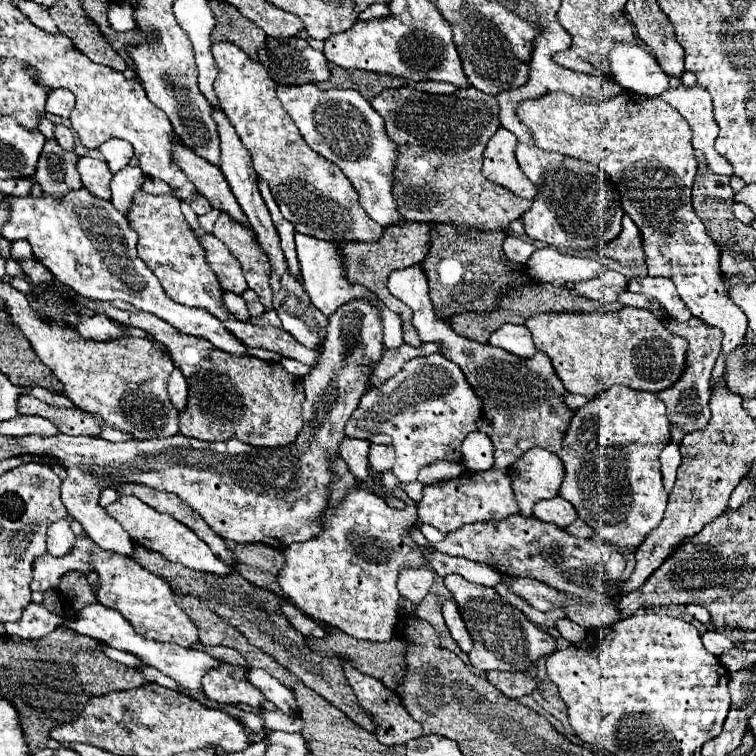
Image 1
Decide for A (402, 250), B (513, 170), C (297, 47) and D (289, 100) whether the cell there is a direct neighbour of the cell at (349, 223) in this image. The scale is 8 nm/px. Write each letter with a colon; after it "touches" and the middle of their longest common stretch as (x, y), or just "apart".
A: touches (364, 241)
B: apart
C: touches (268, 72)
D: touches (326, 159)

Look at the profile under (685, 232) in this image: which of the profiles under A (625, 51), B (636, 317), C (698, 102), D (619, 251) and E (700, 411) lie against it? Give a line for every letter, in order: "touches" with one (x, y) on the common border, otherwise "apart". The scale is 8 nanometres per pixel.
A: touches (641, 93)
B: apart
C: touches (682, 116)
D: touches (640, 233)
E: touches (716, 328)

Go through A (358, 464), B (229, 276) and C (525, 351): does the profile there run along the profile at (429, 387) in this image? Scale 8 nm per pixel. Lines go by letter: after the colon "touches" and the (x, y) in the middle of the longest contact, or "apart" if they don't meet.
A: touches (356, 438)
B: apart
C: apart

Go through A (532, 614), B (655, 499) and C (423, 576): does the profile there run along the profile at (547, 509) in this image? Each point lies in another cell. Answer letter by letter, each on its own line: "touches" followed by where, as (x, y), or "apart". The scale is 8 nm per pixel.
A: apart
B: touches (570, 504)
C: apart

